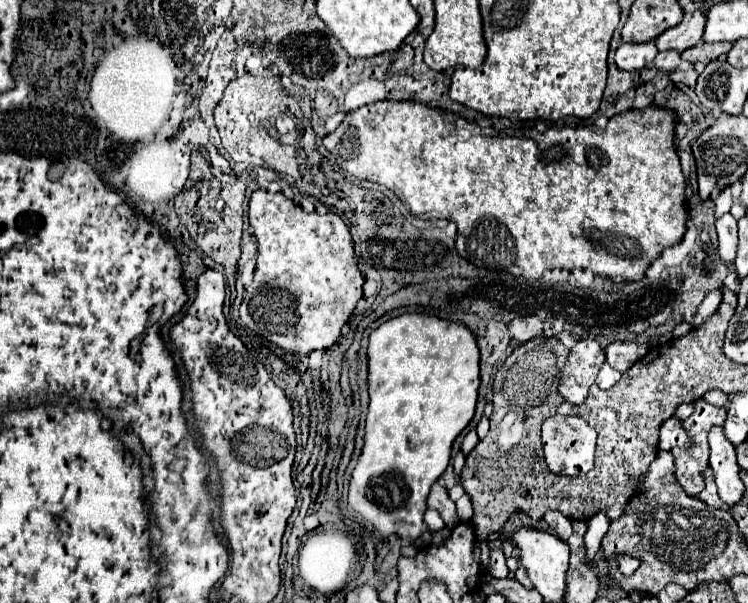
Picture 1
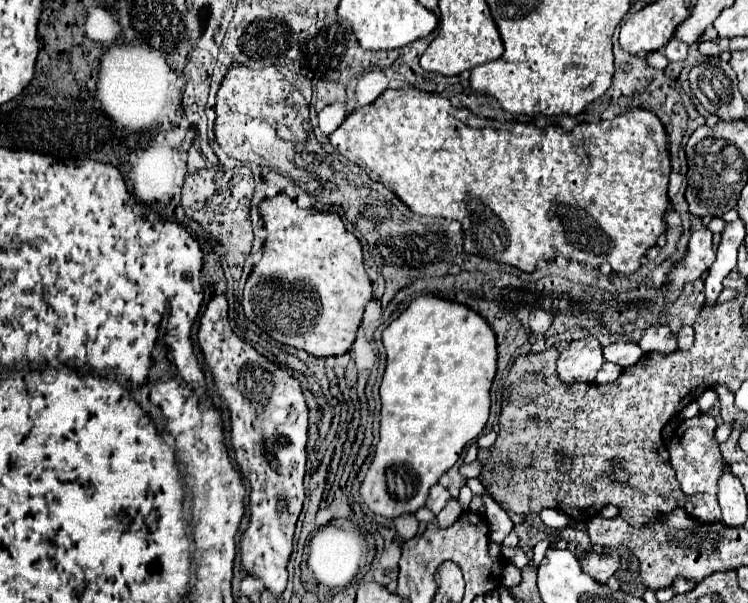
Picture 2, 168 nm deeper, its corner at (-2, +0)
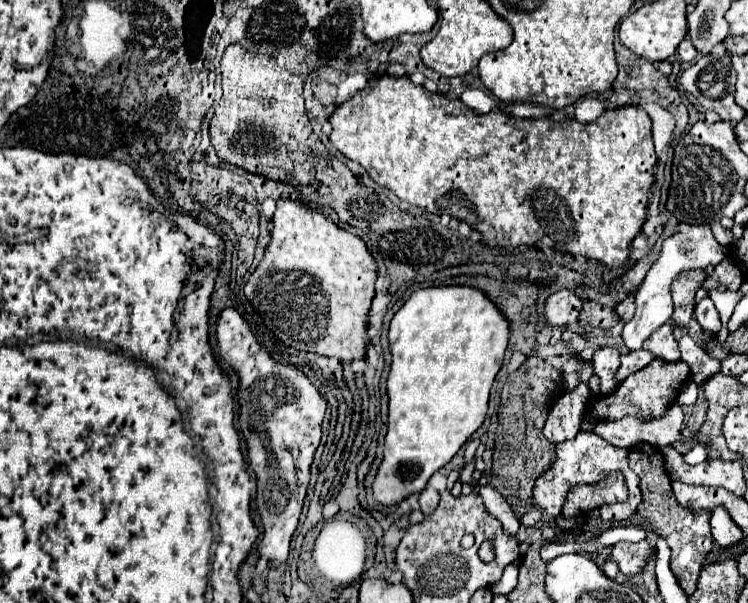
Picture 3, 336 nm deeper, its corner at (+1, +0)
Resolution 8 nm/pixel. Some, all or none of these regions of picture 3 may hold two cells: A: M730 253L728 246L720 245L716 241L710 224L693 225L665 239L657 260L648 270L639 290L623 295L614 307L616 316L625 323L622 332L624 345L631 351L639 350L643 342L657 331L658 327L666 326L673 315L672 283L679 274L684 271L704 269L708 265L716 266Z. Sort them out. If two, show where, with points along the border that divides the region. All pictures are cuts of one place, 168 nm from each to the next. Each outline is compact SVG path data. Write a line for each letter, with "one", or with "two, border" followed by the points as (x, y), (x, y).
A: two, border (634, 293), (633, 303), (635, 307), (633, 315), (628, 321), (624, 322)

